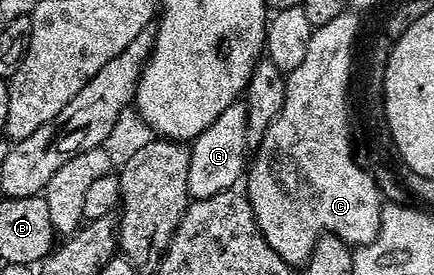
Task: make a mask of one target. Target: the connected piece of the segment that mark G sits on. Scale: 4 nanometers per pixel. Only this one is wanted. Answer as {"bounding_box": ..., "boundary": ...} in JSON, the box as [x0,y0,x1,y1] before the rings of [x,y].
{"bounding_box":[186,101,250,199],"boundary":[[[237,101],[231,103],[226,109],[222,109],[222,114],[214,120],[214,125],[210,125],[206,130],[203,131],[197,139],[191,140],[190,143],[190,169],[186,173],[186,181],[188,182],[188,193],[192,199],[205,199],[206,197],[212,197],[214,193],[222,193],[223,191],[233,190],[237,186],[236,182],[243,180],[246,175],[246,155],[244,159],[244,150],[247,149],[249,143],[250,147],[250,136],[248,133],[248,105],[247,102]]]}

